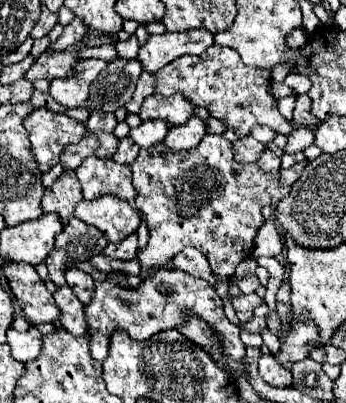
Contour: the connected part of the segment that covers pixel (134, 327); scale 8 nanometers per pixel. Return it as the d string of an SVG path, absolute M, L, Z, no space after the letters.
M157 269L149 275L145 275L139 283L139 287L123 287L111 279L99 281L95 285L95 297L85 307L85 317L91 333L91 355L97 361L103 361L109 353L109 339L115 329L127 331L135 341L149 339L151 335L181 327L189 321L189 317L183 313L185 309L193 311L197 317L201 317L219 337L223 355L245 363L245 343L239 337L239 327L233 325L225 313L223 313L223 301L217 295L217 291L203 279L197 279L185 271L177 269Z

